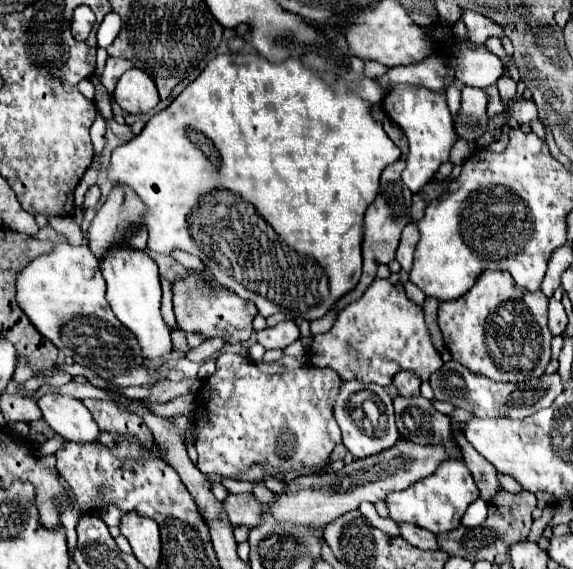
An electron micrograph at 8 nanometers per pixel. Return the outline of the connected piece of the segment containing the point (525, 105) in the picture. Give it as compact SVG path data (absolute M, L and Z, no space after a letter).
M523 96L511 102L511 108L505 110L513 120L517 120L519 124L529 124L531 120L537 118L537 108L533 100L525 100Z

